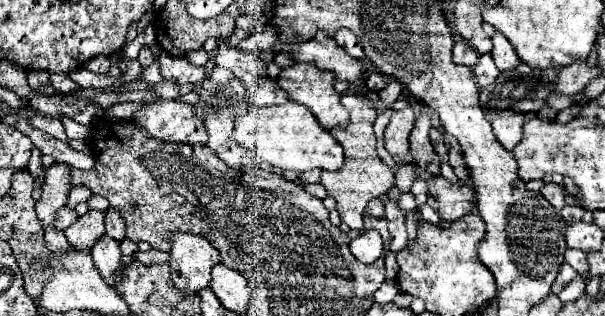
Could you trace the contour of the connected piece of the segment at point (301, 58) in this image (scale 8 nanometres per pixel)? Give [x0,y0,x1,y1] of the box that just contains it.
[292,32,366,82]

